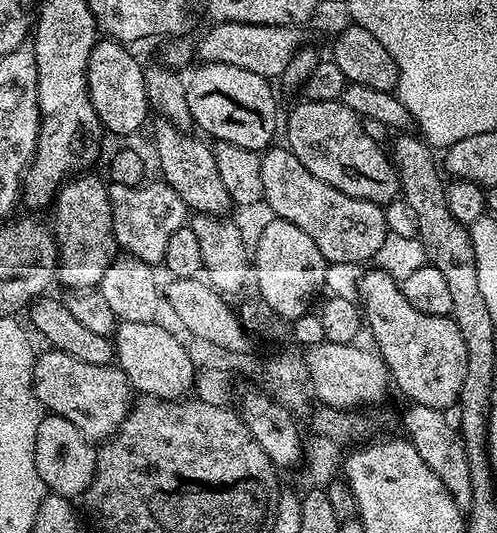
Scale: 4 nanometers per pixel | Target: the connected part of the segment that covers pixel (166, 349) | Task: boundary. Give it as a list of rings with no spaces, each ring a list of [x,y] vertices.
[[[121,321],[114,334],[116,361],[124,373],[124,378],[137,394],[157,397],[167,401],[187,398],[196,384],[196,367],[190,361],[186,348],[174,339],[168,327],[156,321],[130,323]]]

